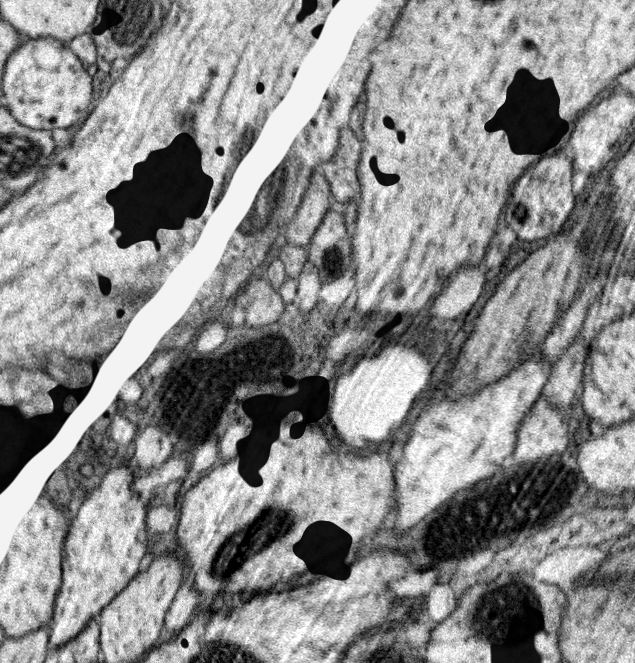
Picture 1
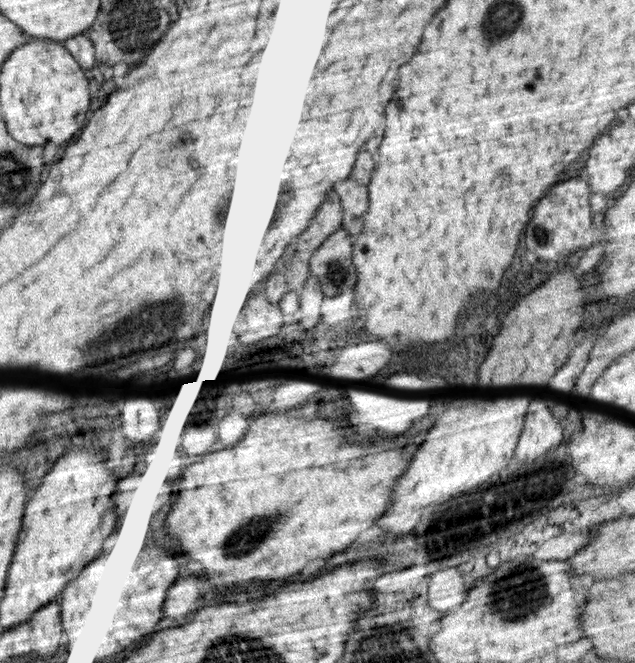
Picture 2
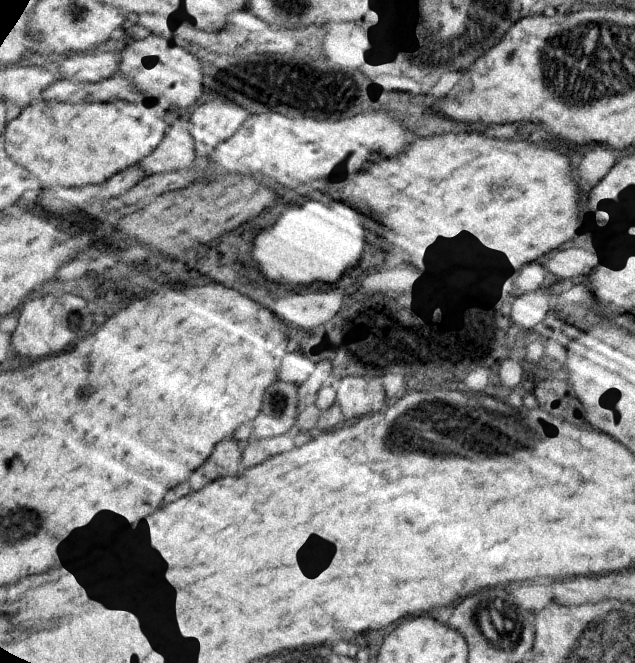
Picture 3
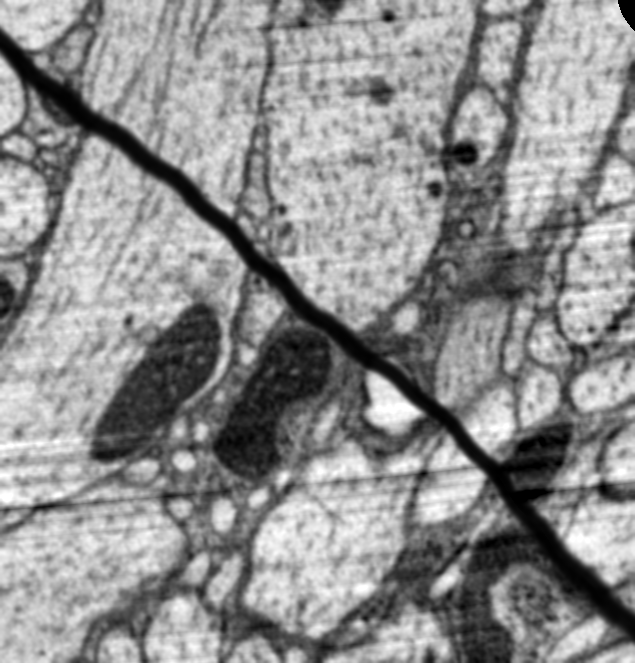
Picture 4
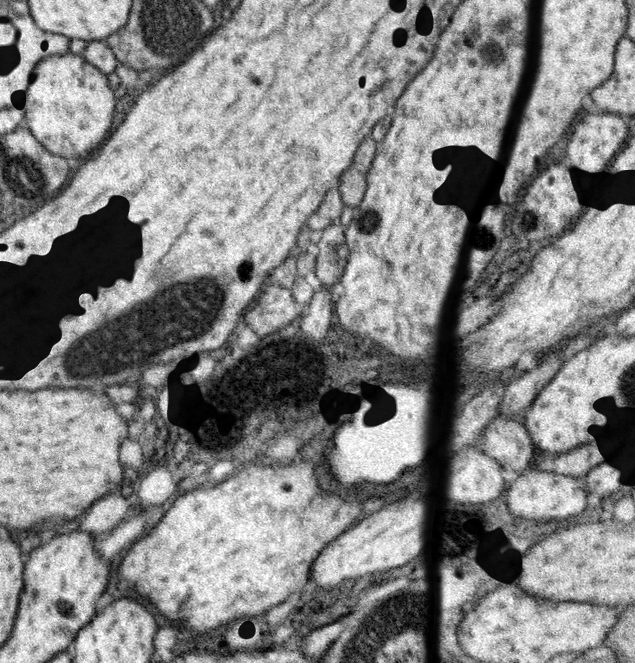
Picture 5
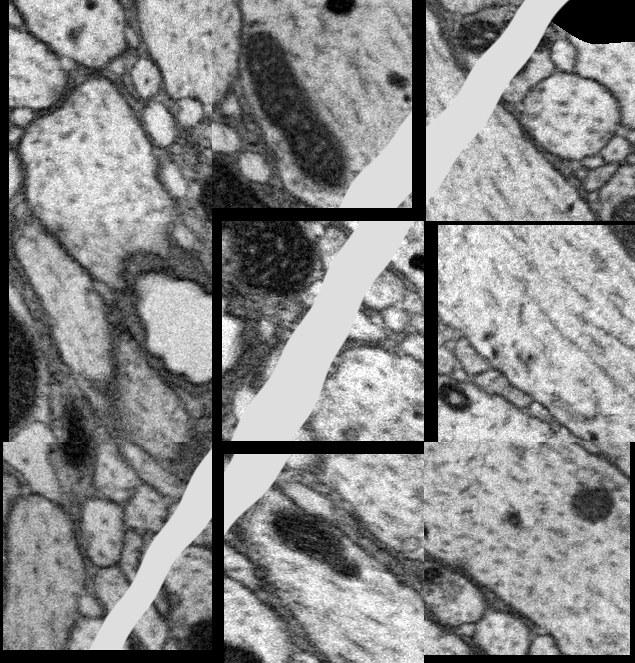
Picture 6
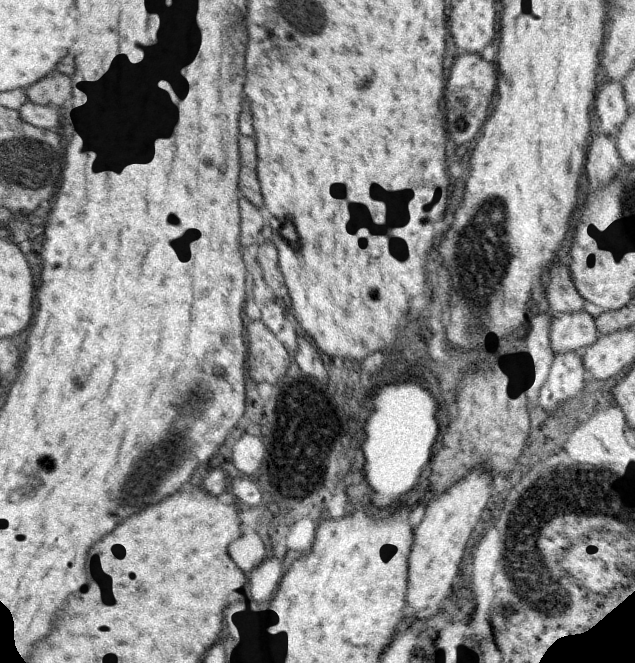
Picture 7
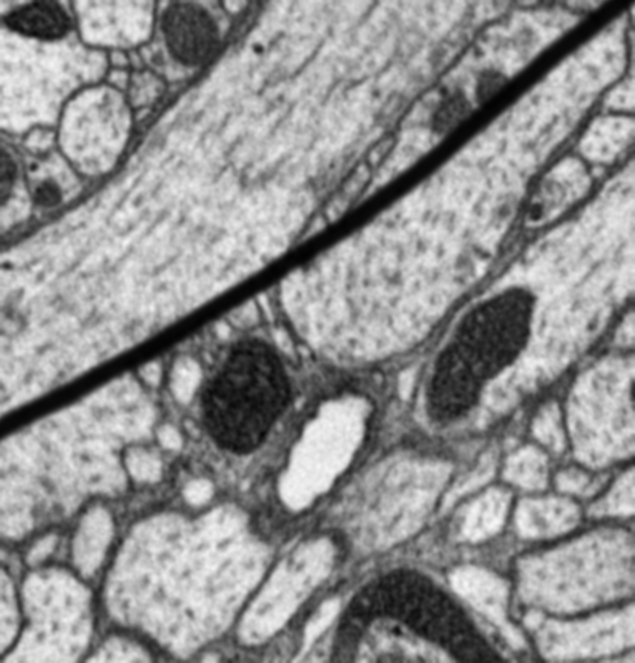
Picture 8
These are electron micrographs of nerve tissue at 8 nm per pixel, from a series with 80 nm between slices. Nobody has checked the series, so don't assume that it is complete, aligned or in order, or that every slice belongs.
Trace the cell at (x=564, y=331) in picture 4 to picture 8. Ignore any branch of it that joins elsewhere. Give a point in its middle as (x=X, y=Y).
(x=630, y=405)

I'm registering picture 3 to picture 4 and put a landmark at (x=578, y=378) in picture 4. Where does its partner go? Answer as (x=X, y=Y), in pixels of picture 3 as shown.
(x=188, y=92)

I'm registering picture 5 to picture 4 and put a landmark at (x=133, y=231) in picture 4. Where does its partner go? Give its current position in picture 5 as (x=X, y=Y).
(x=180, y=177)

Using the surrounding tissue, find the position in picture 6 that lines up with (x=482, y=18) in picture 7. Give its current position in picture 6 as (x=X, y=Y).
(x=496, y=649)

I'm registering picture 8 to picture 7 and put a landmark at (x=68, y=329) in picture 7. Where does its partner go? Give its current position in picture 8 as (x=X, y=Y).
(x=128, y=198)

